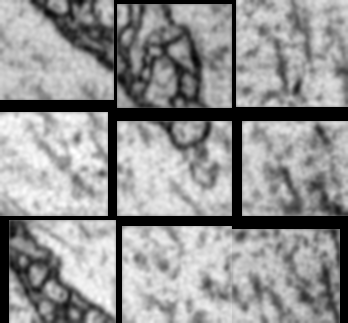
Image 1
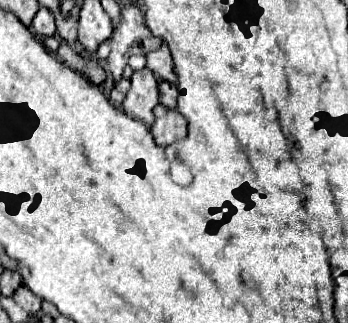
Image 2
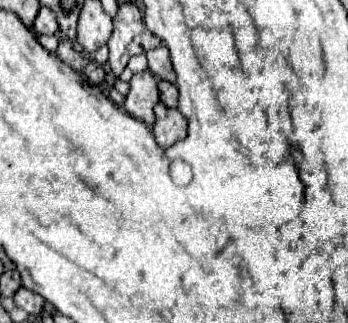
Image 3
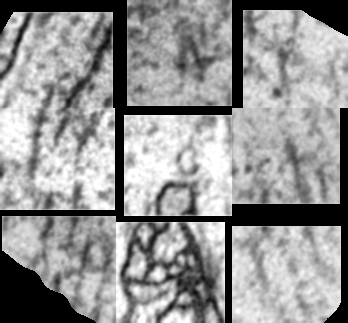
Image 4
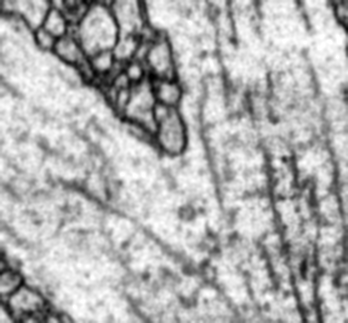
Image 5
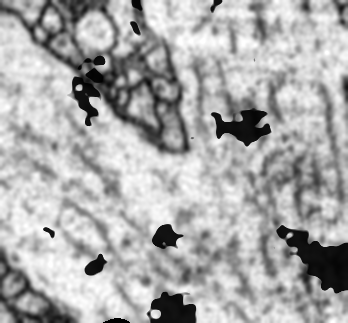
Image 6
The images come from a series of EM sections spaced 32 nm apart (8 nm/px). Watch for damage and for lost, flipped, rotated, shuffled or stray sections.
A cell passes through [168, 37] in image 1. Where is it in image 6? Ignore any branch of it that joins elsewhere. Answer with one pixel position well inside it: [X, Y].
[121, 7]

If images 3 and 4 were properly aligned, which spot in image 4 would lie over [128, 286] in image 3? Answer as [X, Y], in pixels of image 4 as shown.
[295, 90]

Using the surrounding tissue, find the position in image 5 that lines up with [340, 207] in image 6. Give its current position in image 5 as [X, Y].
[337, 203]

